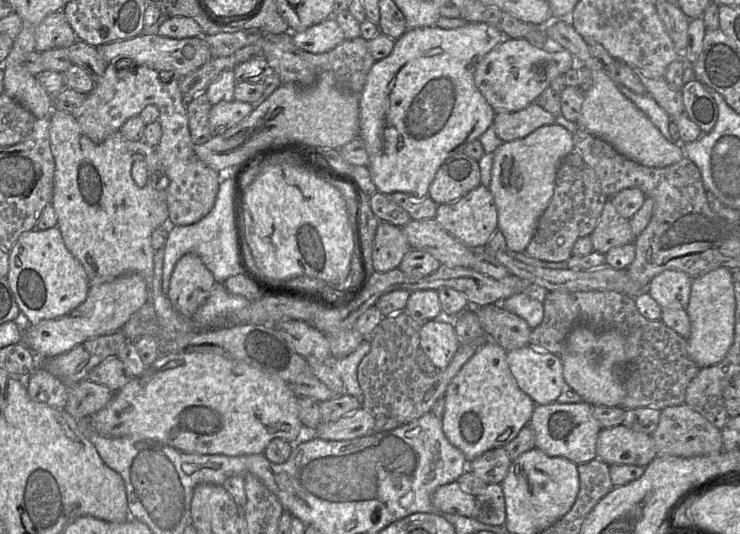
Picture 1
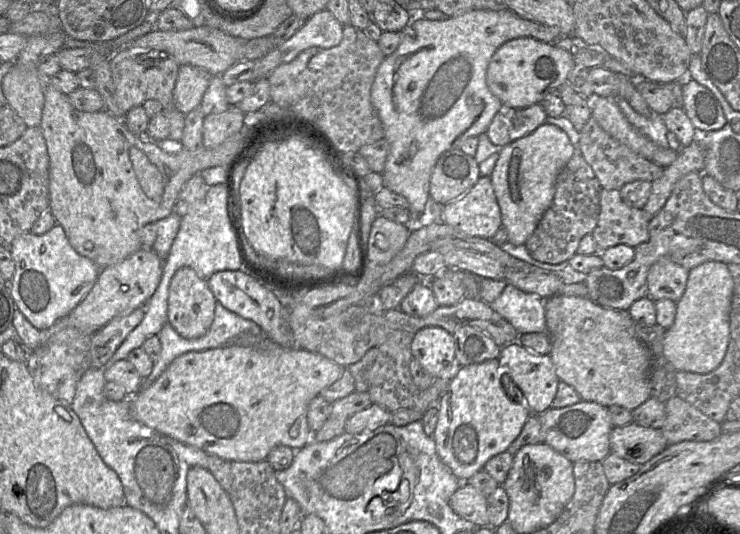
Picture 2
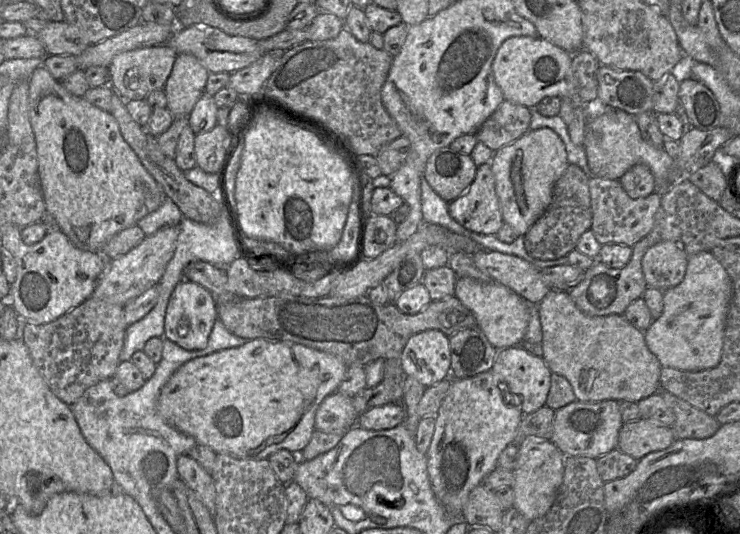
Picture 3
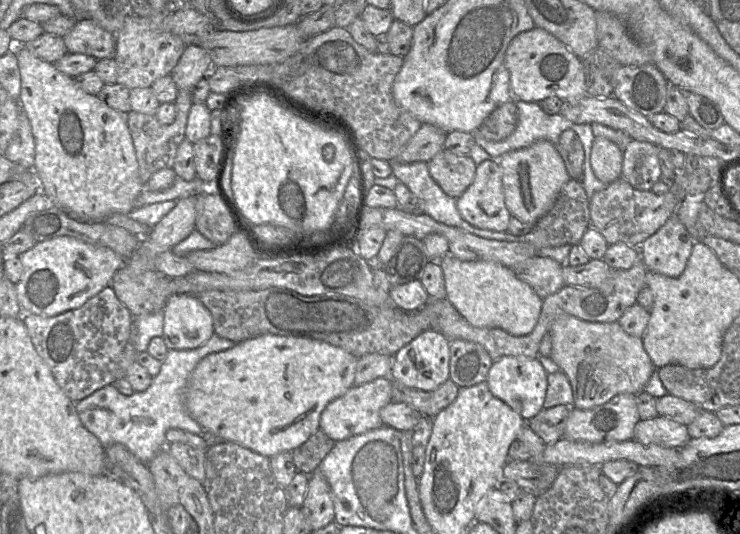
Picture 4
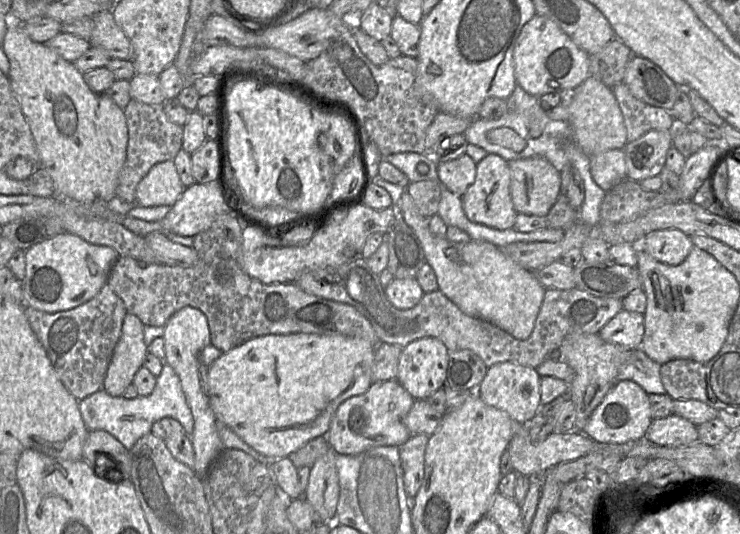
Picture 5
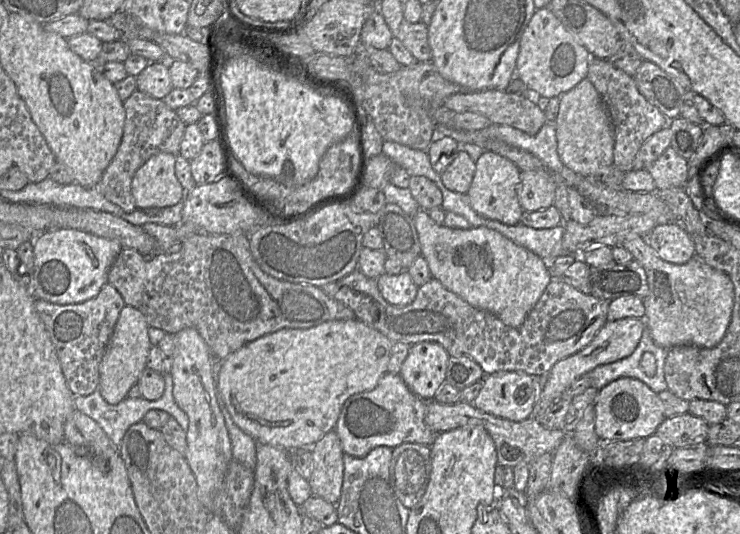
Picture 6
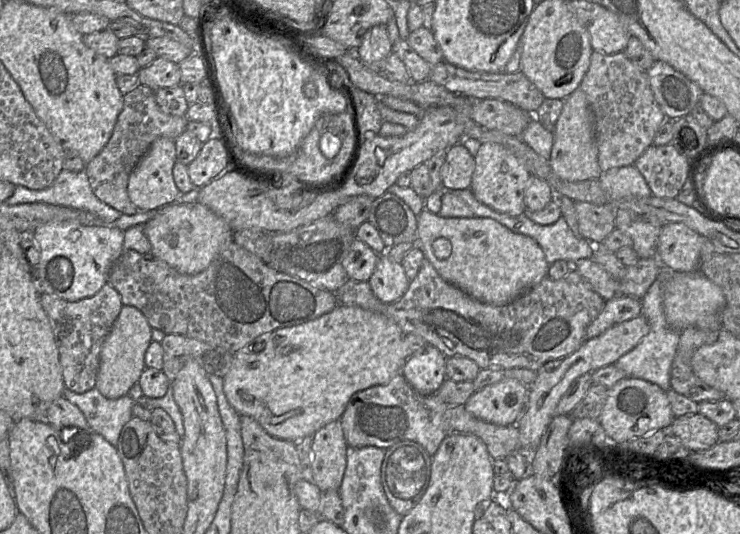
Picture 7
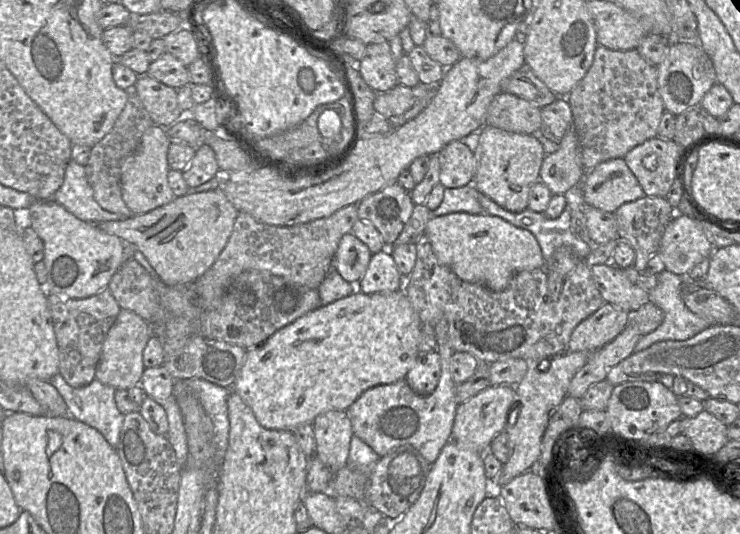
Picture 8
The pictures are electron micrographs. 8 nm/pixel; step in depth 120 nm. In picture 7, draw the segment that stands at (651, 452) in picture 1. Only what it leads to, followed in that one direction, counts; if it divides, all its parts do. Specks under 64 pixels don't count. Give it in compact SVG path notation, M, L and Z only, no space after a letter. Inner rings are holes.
M700 413L675 417L669 433L678 437L690 452L705 451L718 443L719 427Z

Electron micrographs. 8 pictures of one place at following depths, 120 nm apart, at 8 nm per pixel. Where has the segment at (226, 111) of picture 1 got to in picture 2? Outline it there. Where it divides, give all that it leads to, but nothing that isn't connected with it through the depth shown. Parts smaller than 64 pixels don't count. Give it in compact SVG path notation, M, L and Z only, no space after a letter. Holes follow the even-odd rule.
M230 106L223 113L209 114L203 120L203 146L213 149L239 132L248 116L236 106Z

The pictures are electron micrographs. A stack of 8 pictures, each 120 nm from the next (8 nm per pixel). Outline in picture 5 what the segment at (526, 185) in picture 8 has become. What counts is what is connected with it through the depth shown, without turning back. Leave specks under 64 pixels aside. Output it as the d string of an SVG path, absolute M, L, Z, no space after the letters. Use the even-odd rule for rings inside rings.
M487 154L476 165L475 181L462 196L462 205L467 218L472 222L499 230L512 228L517 211L510 195L509 163L499 155Z

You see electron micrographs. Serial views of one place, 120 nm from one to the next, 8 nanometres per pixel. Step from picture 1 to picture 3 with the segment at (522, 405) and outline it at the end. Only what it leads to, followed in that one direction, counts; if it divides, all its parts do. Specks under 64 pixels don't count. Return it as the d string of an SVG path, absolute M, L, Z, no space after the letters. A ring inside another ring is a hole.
M492 368L468 378L452 377L450 389L438 410L435 431L427 452L427 469L433 491L451 514L462 516L462 508L469 493L497 467L501 452L514 443L522 418L522 409L505 401L504 394L495 384Z

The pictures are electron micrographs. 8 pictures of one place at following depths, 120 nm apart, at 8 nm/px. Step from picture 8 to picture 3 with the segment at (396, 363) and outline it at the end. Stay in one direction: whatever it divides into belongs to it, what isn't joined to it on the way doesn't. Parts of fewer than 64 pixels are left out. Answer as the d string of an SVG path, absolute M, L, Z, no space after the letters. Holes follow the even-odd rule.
M255 338L248 340L241 346L216 351L185 362L170 376L162 387L157 401L157 411L167 423L179 431L193 436L197 443L209 446L216 453L229 454L236 458L267 459L271 454L281 449L293 452L305 448L316 429L315 414L318 406L326 396L337 391L339 384L345 377L346 370L347 365L337 356L330 353L293 342Z

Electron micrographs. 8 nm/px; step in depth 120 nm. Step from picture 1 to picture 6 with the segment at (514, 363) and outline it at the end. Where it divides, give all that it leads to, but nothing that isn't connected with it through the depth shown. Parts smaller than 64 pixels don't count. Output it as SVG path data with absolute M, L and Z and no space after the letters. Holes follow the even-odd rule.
M516 371L486 375L482 389L472 402L485 413L513 422L529 418L535 403L536 391L532 376Z

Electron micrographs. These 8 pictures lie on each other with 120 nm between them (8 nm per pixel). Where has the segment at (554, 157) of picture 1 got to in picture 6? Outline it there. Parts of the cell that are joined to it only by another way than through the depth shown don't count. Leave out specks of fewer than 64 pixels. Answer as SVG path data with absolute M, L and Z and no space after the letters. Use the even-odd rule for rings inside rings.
M520 171L517 196L524 211L546 209L554 202L556 183L549 172Z

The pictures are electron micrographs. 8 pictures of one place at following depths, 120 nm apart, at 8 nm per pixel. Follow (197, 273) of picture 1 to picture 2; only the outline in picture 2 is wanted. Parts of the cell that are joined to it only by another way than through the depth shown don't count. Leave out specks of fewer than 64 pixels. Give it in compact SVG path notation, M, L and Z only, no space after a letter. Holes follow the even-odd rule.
M182 267L174 274L168 299L168 323L184 338L196 339L204 336L210 329L215 316L217 300L206 279L190 267Z

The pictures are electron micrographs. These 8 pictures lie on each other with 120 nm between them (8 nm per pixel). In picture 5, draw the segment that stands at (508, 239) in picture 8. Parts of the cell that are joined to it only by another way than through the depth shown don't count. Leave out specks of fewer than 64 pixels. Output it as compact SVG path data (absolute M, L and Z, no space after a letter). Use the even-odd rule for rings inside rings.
M407 190L395 207L418 237L426 262L435 272L439 290L449 300L463 313L486 320L516 339L525 340L531 335L546 290L533 271L521 267L490 242L456 243L435 236L430 231L429 218L420 214Z

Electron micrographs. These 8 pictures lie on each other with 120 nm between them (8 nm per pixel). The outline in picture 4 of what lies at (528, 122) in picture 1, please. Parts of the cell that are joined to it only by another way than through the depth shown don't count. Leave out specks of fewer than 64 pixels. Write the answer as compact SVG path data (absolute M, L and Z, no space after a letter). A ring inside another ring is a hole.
M512 99L493 110L476 132L489 141L502 141L514 132L517 121L518 109Z

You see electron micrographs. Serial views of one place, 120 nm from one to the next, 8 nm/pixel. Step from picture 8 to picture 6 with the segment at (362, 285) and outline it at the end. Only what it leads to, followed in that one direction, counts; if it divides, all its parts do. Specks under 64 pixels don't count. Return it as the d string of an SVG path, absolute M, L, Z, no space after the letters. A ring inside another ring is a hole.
M407 270L400 274L382 274L377 279L377 285L385 300L395 306L403 307L411 304L418 291L418 286L413 282Z

